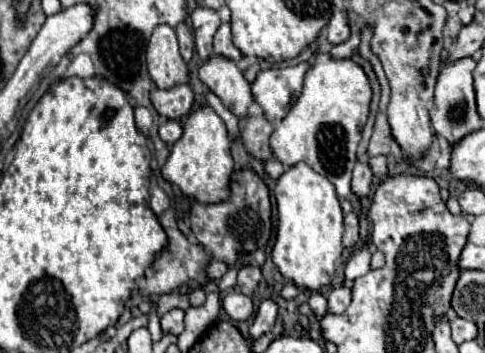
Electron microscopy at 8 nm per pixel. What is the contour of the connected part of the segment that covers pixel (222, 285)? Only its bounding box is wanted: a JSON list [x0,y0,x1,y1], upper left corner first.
[219,267,238,291]

